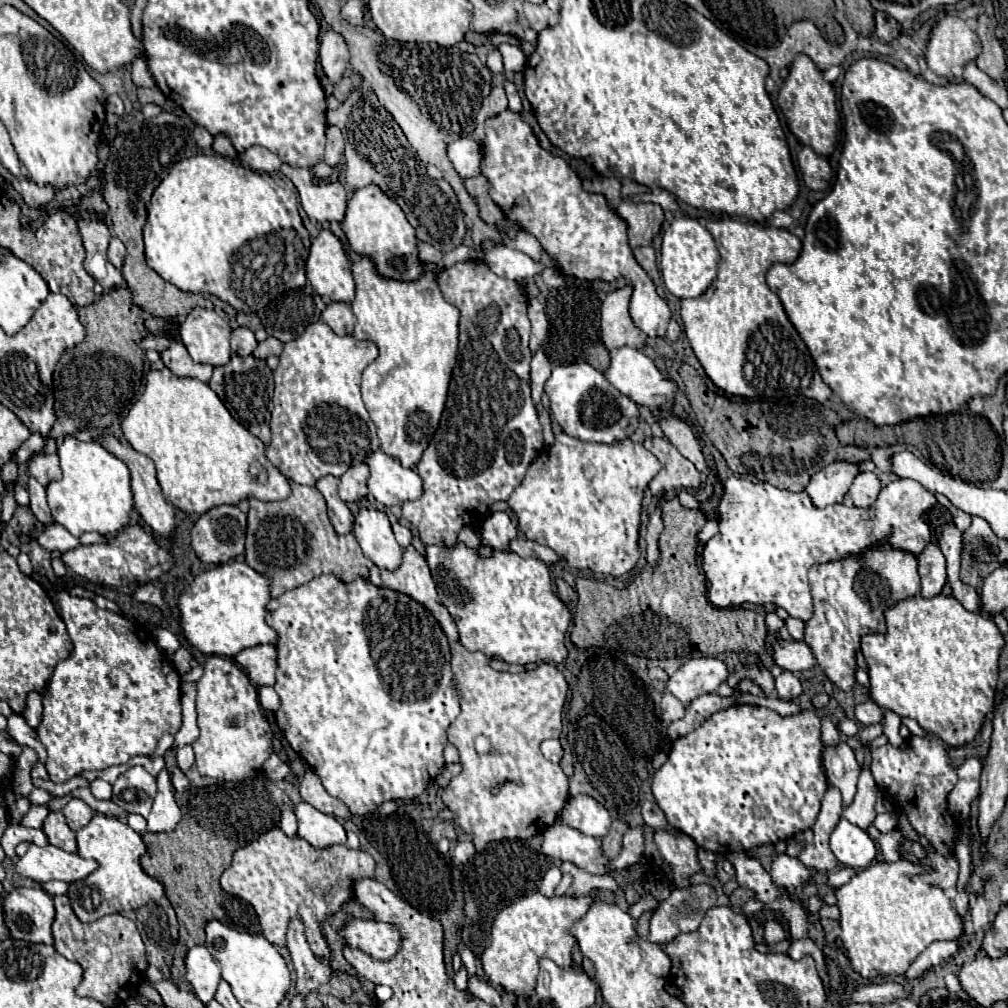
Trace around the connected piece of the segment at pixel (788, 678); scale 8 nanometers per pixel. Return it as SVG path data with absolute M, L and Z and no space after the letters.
M782 670L782 672L776 676L776 692L778 692L778 696L784 698L784 700L798 698L798 696L802 694L800 680L798 680L790 670Z

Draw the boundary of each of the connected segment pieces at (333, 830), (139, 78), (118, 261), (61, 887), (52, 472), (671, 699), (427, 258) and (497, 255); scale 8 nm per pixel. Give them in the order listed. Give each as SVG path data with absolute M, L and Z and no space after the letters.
M300 802L296 806L296 816L298 816L298 834L308 844L332 846L332 844L344 844L346 842L346 832L334 816L322 814L306 802Z
M136 58L136 60L132 62L130 74L132 74L132 82L134 82L136 86L154 86L154 78L152 78L152 74L150 74L144 58Z
M114 236L110 240L110 246L108 246L108 260L120 270L122 268L122 262L124 262L124 254L126 254L126 248L124 244Z
M49 881L42 883L42 888L45 889L51 896L66 894L69 884L62 881Z
M34 454L30 458L30 476L34 476L42 486L46 486L50 480L58 480L60 466L56 454Z
M664 692L662 702L660 702L660 710L662 710L664 722L674 722L674 720L680 720L684 716L682 702L676 696L670 696L670 692Z
M418 242L418 256L422 262L438 262L442 258L442 252L436 250L432 244L426 244L426 242Z
M494 244L488 250L484 250L482 260L492 268L494 274L502 278L518 280L518 282L538 276L544 268L558 266L558 260L554 260L554 256L550 254L546 254L546 260L532 260L520 250L504 246L504 244Z

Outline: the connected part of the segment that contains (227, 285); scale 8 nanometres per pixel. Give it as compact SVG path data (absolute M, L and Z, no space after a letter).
M196 154L192 158L185 158L173 163L168 176L160 182L160 186L152 194L152 202L150 202L144 226L144 244L146 244L148 266L154 272L158 272L166 282L174 284L176 288L180 288L184 292L214 294L240 312L256 312L256 310L264 308L278 294L292 290L292 288L300 288L300 286L306 284L304 264L306 264L306 256L308 256L310 236L308 236L308 230L304 228L302 218L298 214L298 194L296 194L296 198L292 198L292 192L286 188L286 182L282 178L278 178L278 176L274 178L274 176L268 176L268 174L264 176L264 174L254 172L250 168L244 168L242 164L238 164L238 162L234 162L226 156L220 156L220 154Z

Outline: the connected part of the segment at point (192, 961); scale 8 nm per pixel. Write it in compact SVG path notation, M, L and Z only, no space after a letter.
M206 946L190 948L186 956L186 978L202 1004L208 1004L214 998L220 982L220 964L212 958Z

